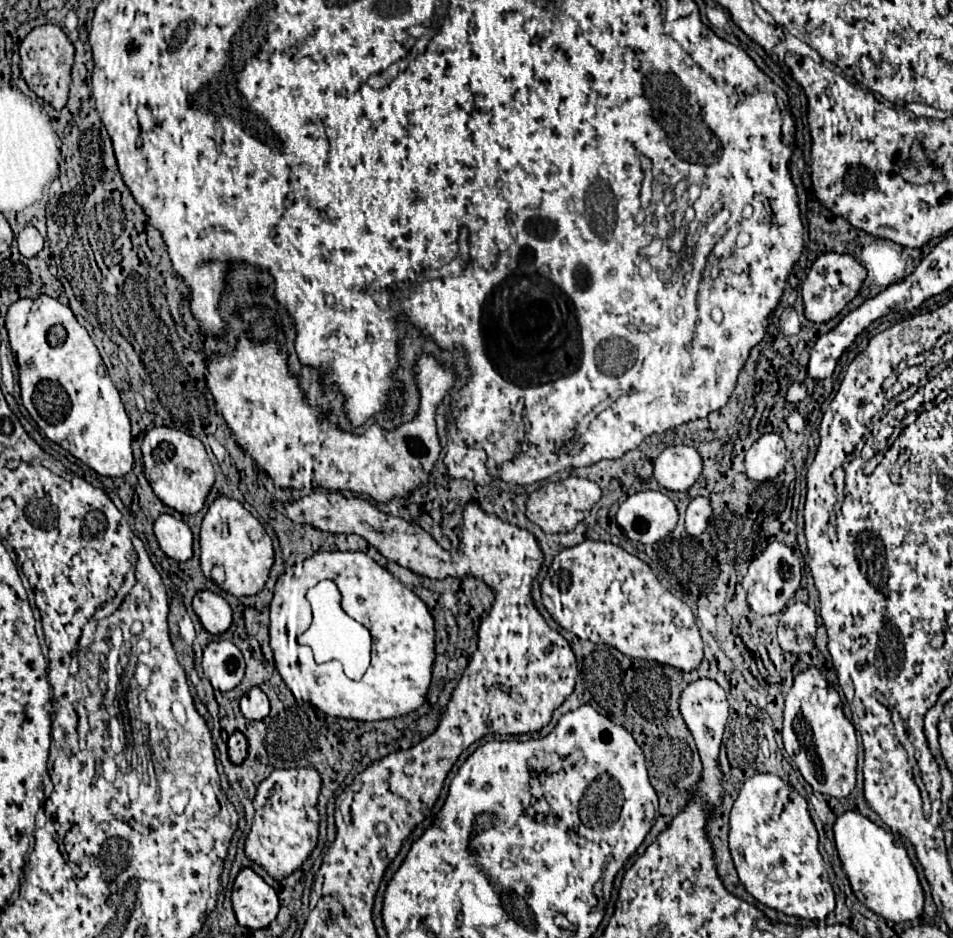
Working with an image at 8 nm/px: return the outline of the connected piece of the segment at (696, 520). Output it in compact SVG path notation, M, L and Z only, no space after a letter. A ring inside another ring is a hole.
M705 498L691 500L691 504L687 506L687 514L685 514L685 530L687 530L687 534L699 536L707 528L709 516L711 516L711 508L709 508L709 502Z

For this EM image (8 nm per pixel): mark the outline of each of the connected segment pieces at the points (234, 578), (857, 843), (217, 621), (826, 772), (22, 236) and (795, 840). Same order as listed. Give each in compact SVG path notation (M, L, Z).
M225 496L215 498L201 522L199 544L201 544L201 568L207 578L215 564L225 568L225 582L221 584L221 590L241 598L253 596L265 586L269 570L273 566L271 538L267 536L261 522L251 512L247 512L241 502Z
M847 810L833 824L841 866L851 882L857 900L893 922L911 922L923 912L923 888L901 840L883 830L859 812Z
M197 592L193 598L193 610L209 634L223 634L231 626L231 608L215 592Z
M809 666L795 676L783 714L783 746L803 778L815 792L845 798L855 788L857 738L853 724L843 714L839 692L829 684L823 670Z
M25 226L25 228L17 234L17 244L19 244L21 256L33 258L35 254L41 252L41 248L43 248L43 238L41 238L41 234L39 234L37 228Z
M775 774L751 776L729 814L729 848L747 892L761 904L803 920L825 920L835 910L835 892L829 884L823 858L817 850L817 830L807 802L795 790L777 812L777 792L785 782Z

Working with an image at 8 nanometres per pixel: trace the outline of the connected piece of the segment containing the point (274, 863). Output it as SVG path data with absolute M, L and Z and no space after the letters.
M289 768L275 770L267 776L253 798L255 818L245 842L245 854L265 872L281 880L297 870L311 854L319 836L319 812L317 796L321 790L321 776L313 768Z

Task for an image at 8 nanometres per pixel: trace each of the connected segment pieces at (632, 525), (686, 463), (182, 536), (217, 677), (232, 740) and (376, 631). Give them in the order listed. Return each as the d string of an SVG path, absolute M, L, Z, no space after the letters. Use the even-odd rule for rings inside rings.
M637 492L629 496L617 512L617 524L627 538L653 544L665 538L677 526L677 508L663 492Z
M669 446L655 458L653 474L667 490L689 490L701 474L701 456L691 446Z
M161 514L155 520L153 532L157 536L161 550L169 558L177 562L185 562L193 556L193 534L183 520L177 520L169 514Z
M229 640L207 644L203 650L201 664L203 664L203 672L209 678L209 682L213 684L213 688L221 690L221 692L233 690L241 682L243 672L245 672L243 654Z
M236 731L227 741L228 757L233 764L241 764L247 756L247 740L245 736Z
M341 550L317 552L301 564L285 568L277 578L269 610L269 634L275 666L283 682L291 682L287 686L297 701L301 690L304 702L313 704L329 716L367 722L405 716L425 702L425 692L431 682L431 664L435 658L433 618L421 598L405 588L391 572L381 568L369 554ZM323 578L337 584L341 592L341 608L371 632L371 666L359 682L349 680L343 670L339 670L337 660L317 664L311 650L297 644L297 636L311 624L311 608L305 602L305 594Z

